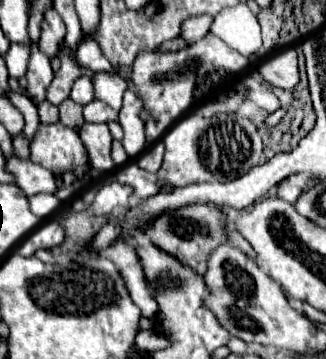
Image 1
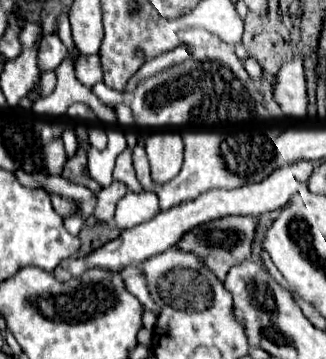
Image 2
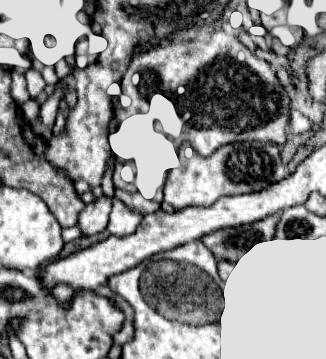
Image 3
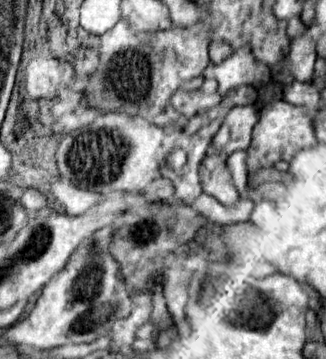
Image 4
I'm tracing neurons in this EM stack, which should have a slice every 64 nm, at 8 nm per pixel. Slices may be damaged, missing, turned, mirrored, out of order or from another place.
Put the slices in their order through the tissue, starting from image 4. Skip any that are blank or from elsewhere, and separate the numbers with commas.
4, 1, 2, 3

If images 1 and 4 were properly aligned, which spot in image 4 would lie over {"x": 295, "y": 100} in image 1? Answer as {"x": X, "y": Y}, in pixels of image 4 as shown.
{"x": 21, "y": 112}

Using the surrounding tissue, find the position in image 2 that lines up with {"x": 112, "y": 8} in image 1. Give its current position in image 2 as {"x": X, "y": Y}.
{"x": 108, "y": 23}

